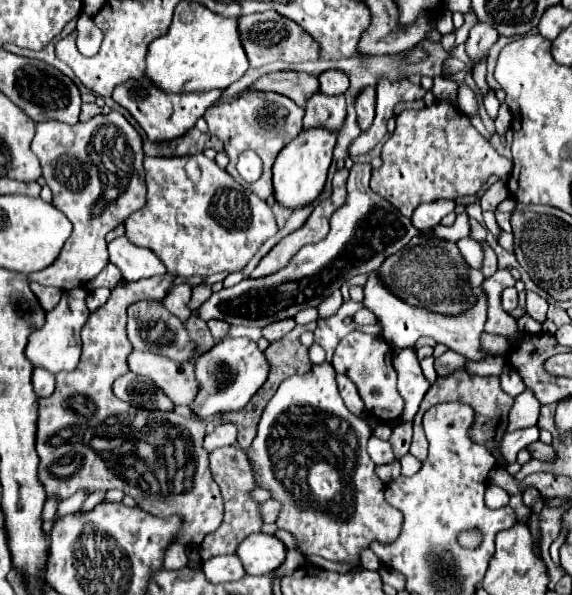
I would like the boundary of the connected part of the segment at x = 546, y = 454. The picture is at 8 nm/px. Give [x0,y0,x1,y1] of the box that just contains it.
[526,440,554,460]

